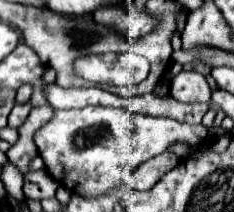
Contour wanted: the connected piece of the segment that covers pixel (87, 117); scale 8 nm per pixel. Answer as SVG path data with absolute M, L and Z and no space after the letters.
M85 106L85 108L73 108L73 110L59 110L55 108L55 114L51 122L41 126L35 132L35 144L39 148L39 156L45 162L47 172L67 190L79 196L99 196L115 186L125 182L125 176L129 176L133 170L137 170L139 164L147 162L149 158L169 150L173 144L189 144L199 146L207 138L207 128L183 124L179 120L161 118L161 116L143 116L127 112L125 108L101 108L101 106Z

